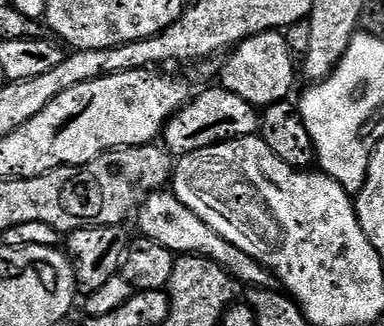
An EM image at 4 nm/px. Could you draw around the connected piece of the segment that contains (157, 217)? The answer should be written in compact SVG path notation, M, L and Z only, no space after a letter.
M159 192L149 194L142 202L142 207L138 209L136 221L140 229L141 237L156 240L156 244L164 244L175 256L180 254L199 254L208 260L216 260L221 264L237 282L246 288L257 288L260 290L275 289L276 279L274 273L264 264L260 264L248 252L236 248L220 232L216 232L192 208L180 204L178 197L173 192Z

